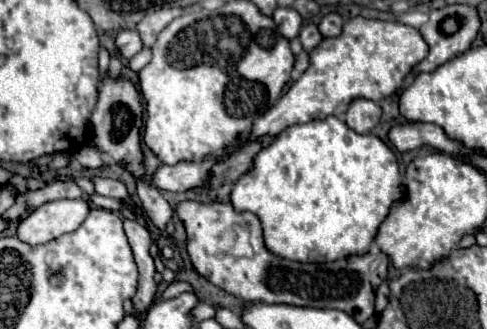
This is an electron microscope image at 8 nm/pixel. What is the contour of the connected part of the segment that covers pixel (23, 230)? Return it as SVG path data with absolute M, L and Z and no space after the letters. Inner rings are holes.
M83 199L49 201L33 209L17 225L17 237L29 245L49 243L65 233L75 231L87 217L89 205Z

